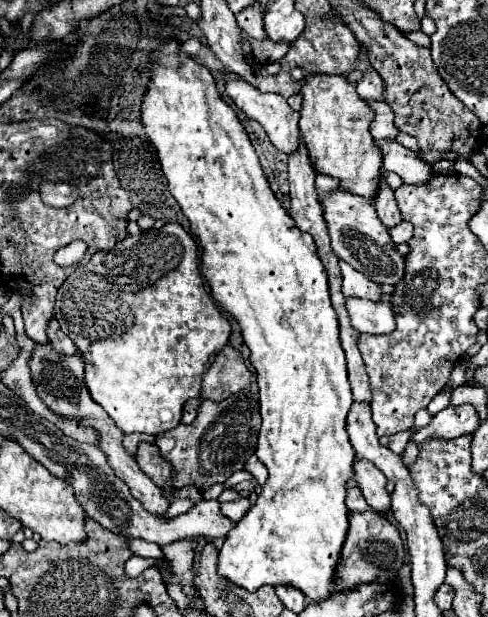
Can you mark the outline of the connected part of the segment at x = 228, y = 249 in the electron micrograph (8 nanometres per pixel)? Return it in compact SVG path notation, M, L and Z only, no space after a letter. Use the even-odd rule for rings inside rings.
M177 41L163 43L149 67L151 81L141 113L143 129L157 147L171 195L177 199L191 223L191 231L201 243L201 271L211 287L211 295L243 329L243 339L251 351L251 363L259 383L259 413L263 425L259 429L255 455L269 469L269 479L257 503L227 533L219 549L217 571L233 585L247 591L257 591L263 585L289 583L301 589L307 599L323 601L335 593L335 567L349 525L345 483L353 475L351 465L355 459L345 431L353 397L345 353L339 341L337 313L329 299L327 271L317 255L313 237L297 229L295 221L269 189L249 135L235 111L219 97L209 69L187 57Z

